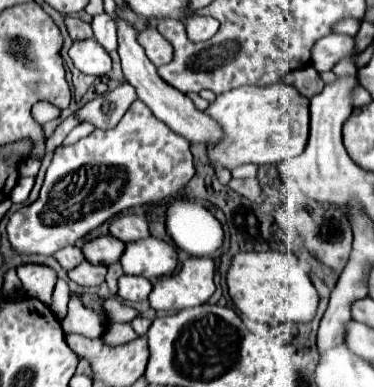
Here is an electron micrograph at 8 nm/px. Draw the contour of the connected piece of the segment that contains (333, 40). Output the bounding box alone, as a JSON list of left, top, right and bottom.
[311,33,353,73]

